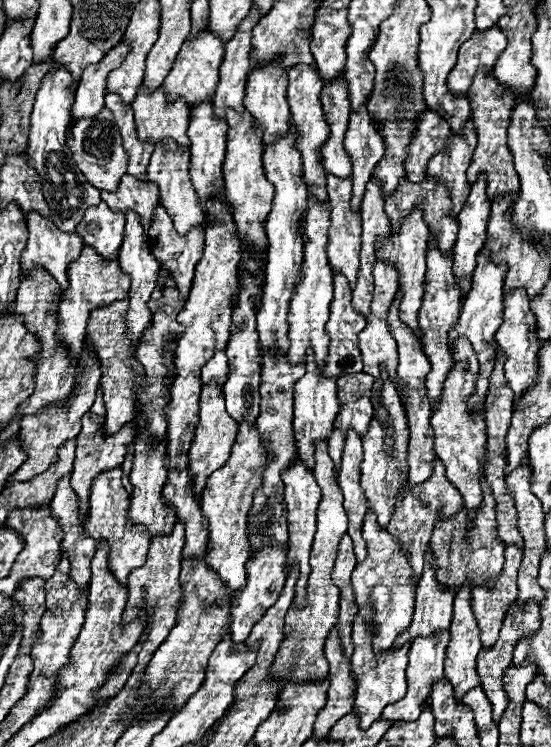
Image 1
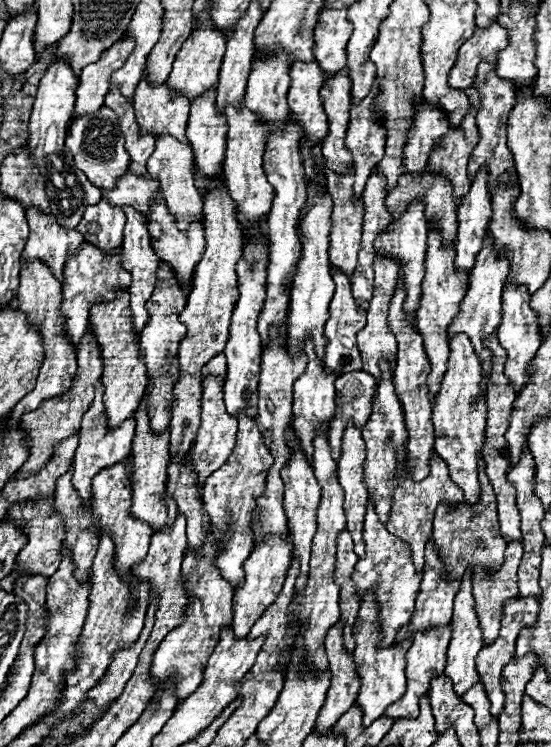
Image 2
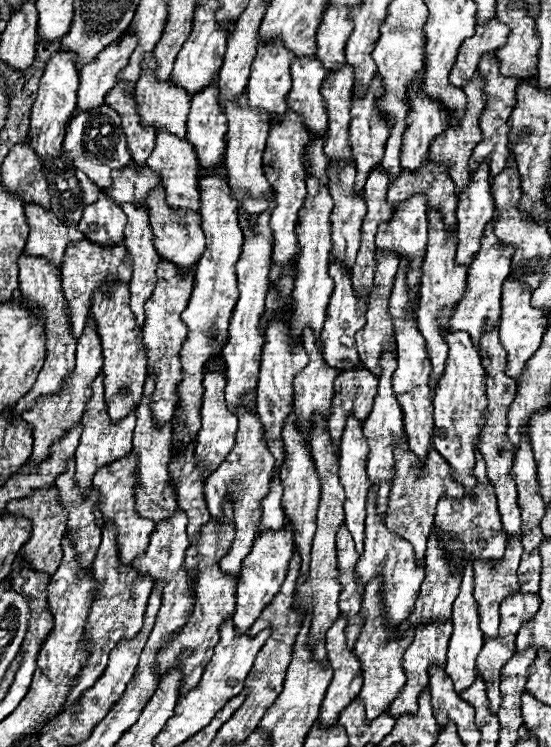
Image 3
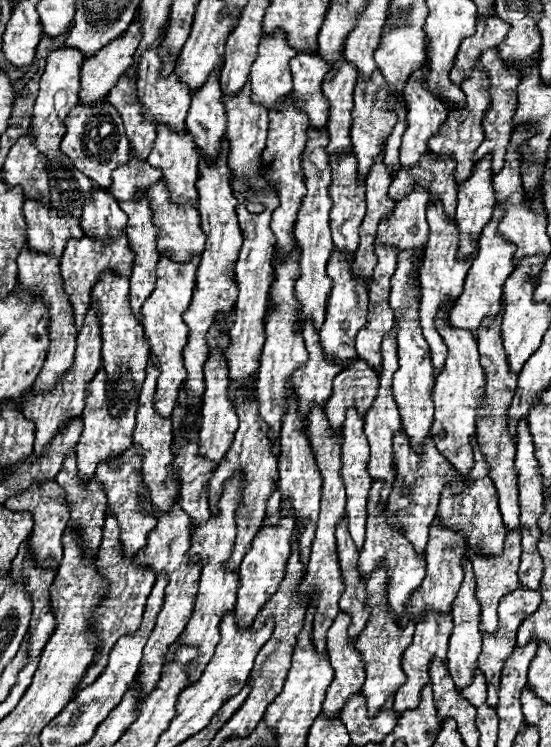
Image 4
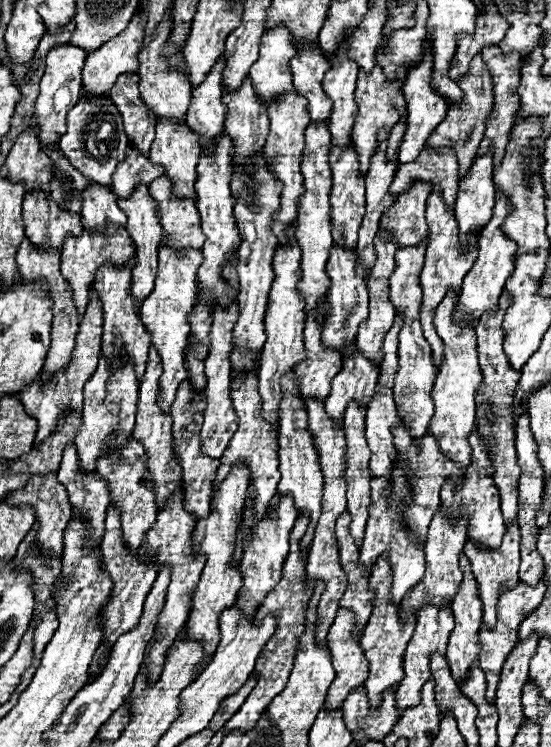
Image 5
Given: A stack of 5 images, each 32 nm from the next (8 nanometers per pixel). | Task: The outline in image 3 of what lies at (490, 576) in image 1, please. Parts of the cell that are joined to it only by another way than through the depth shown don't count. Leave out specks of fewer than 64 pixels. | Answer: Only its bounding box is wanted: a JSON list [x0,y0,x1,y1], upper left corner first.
[436,452,506,568]

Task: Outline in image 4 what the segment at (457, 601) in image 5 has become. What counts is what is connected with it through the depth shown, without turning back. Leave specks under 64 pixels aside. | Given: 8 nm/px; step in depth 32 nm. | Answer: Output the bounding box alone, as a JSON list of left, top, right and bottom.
[448,556,482,688]

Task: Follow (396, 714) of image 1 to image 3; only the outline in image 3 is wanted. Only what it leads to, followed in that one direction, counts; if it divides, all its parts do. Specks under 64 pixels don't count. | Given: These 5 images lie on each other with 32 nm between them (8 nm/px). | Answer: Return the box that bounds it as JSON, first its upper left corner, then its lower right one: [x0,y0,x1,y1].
[390,620,452,716]

